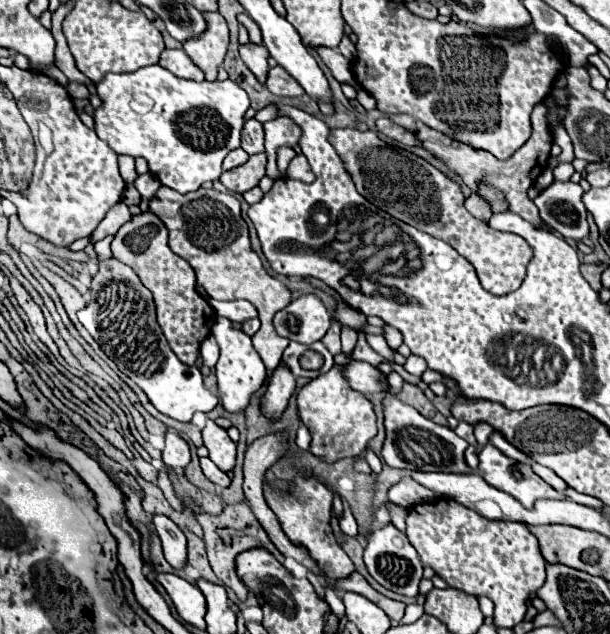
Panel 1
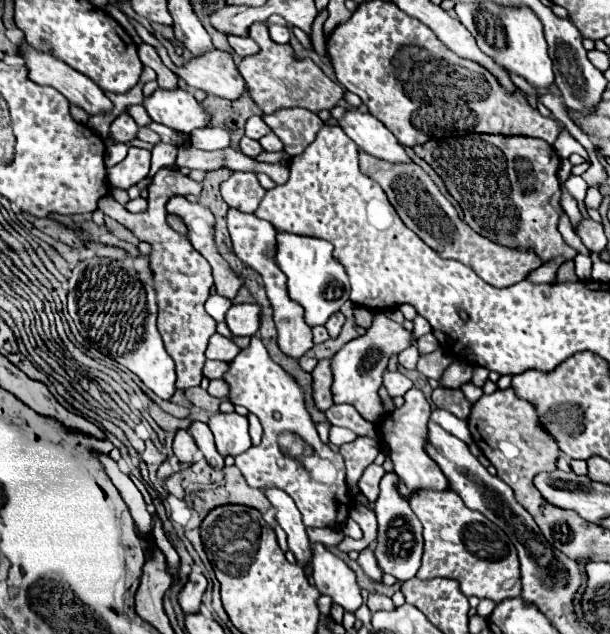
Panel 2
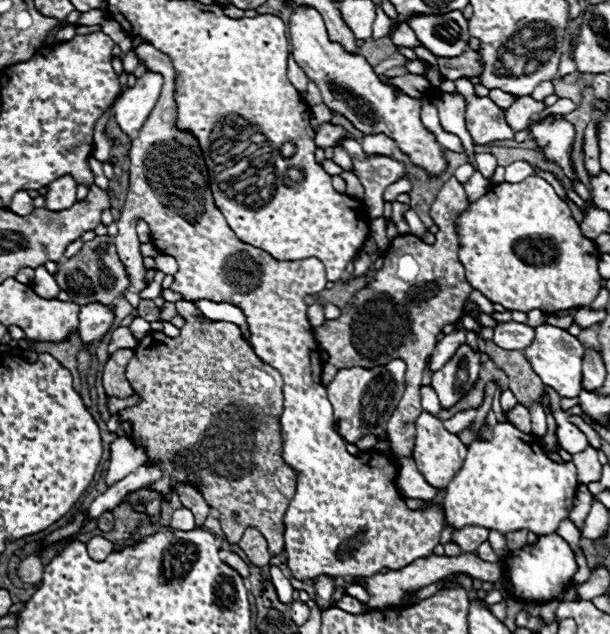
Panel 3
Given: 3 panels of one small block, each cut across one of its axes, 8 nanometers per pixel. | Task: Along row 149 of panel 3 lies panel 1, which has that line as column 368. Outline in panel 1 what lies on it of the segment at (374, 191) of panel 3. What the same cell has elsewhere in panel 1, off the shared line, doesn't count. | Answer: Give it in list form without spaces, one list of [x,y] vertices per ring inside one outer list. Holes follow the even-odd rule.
[[[358,332],[358,342],[356,342],[356,348],[354,348],[352,356],[354,356],[356,360],[370,362],[372,366],[378,366],[380,362],[384,362],[384,358],[382,358],[380,354],[376,354],[376,352],[368,346],[368,342],[366,342],[366,334],[364,334],[364,332]]]

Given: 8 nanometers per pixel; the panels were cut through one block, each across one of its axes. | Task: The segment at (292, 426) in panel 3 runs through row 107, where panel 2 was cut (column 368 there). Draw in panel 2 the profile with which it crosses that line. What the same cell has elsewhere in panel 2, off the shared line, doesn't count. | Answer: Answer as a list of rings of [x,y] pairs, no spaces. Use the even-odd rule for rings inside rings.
[[[360,152],[360,170],[374,178],[386,192],[390,204],[396,208],[398,216],[410,230],[414,230],[430,248],[434,248],[442,258],[458,260],[466,266],[470,266],[484,282],[504,288],[512,286],[528,276],[534,268],[538,268],[542,262],[532,252],[506,248],[500,244],[494,244],[492,240],[476,234],[464,220],[458,216],[456,208],[442,196],[442,192],[436,188],[432,178],[416,164],[386,164],[384,160],[378,160],[374,156],[366,156],[366,152]]]

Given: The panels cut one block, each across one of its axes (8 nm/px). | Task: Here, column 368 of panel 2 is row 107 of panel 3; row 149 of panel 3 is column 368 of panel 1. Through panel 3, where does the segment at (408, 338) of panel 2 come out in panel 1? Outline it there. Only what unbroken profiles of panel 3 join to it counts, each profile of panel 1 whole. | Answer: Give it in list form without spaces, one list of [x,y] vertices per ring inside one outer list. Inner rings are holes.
[[[334,364],[326,374],[316,376],[298,392],[300,420],[312,432],[310,452],[326,462],[336,462],[340,458],[354,458],[362,454],[366,444],[376,436],[374,406],[364,394],[350,388],[344,370],[344,364]]]

